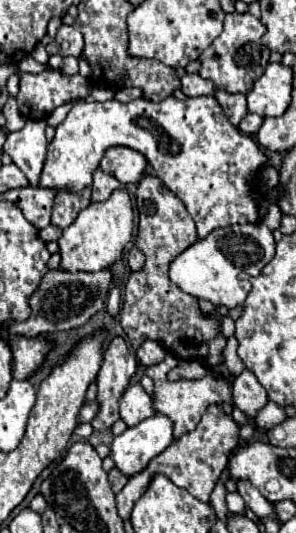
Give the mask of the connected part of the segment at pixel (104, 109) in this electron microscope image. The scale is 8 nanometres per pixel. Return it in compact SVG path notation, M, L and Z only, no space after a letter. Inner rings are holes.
M168 96L162 102L150 102L146 98L138 98L126 104L118 100L106 100L106 102L76 100L66 120L56 128L54 140L48 144L48 154L46 154L44 170L40 176L42 178L40 184L52 190L64 188L70 192L80 192L82 188L92 184L94 170L100 166L104 152L112 146L134 148L146 156L146 160L150 162L150 166L154 168L162 184L184 202L188 214L192 216L198 228L200 238L206 238L206 234L212 234L216 228L222 228L222 226L260 222L260 208L258 208L258 202L252 198L254 188L250 186L250 180L252 180L252 174L268 166L268 158L260 150L260 146L254 142L252 136L242 134L226 118L226 114L222 112L214 96L184 98L184 100Z

